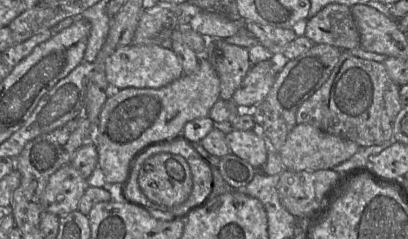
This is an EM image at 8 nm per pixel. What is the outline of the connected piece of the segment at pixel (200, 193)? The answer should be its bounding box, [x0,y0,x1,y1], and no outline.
[171,157,212,215]

